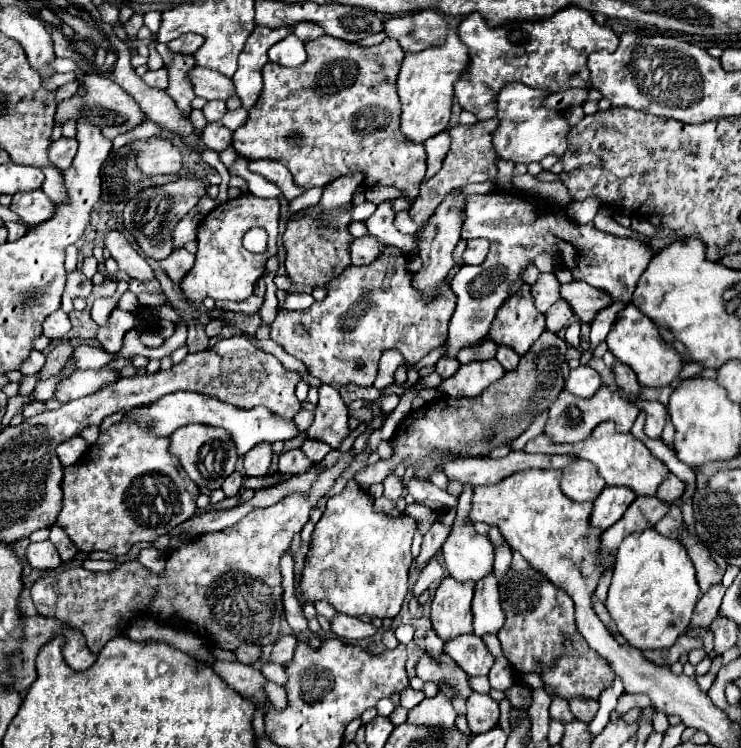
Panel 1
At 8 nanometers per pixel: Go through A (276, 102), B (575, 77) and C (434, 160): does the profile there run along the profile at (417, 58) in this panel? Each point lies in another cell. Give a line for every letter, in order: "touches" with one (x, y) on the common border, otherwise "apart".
A: touches (401, 106)
B: touches (469, 60)
C: touches (435, 135)

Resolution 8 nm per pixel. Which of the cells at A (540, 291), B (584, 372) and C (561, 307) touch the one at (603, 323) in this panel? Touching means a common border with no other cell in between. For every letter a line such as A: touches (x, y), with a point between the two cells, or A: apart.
A: apart
B: apart
C: apart

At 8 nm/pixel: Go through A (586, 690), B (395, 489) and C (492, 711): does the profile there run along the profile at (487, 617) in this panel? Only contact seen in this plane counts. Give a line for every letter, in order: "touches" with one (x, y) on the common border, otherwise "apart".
A: touches (502, 608)
B: apart
C: apart

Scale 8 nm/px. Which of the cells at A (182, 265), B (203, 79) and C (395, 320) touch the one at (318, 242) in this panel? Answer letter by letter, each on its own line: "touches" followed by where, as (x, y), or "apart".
A: apart
B: apart
C: touches (337, 276)

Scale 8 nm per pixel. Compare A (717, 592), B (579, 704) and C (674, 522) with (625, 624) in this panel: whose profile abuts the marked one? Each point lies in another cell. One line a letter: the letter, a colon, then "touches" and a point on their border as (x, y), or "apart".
A: touches (693, 610)
B: apart
C: touches (665, 535)

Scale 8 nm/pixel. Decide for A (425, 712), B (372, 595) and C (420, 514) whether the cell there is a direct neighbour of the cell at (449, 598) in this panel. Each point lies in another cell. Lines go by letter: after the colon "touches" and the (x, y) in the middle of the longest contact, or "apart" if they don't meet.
A: apart
B: apart
C: apart

